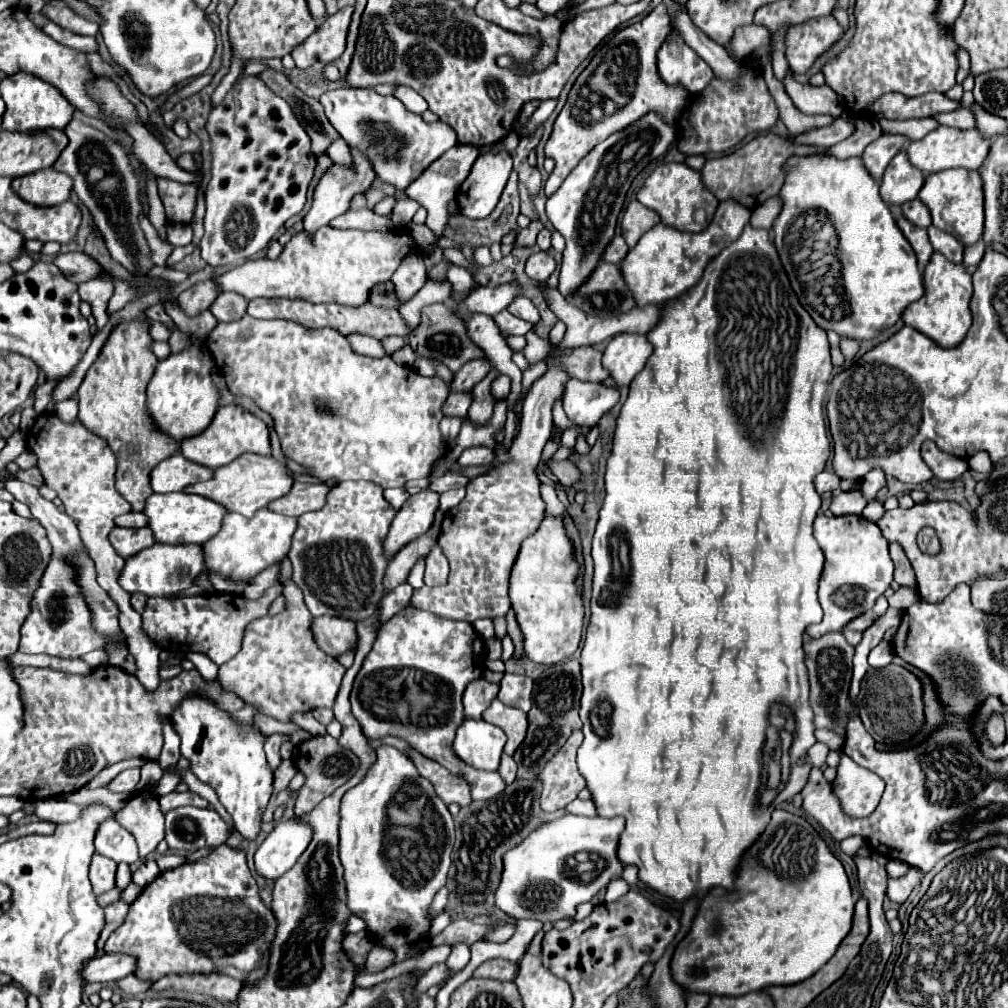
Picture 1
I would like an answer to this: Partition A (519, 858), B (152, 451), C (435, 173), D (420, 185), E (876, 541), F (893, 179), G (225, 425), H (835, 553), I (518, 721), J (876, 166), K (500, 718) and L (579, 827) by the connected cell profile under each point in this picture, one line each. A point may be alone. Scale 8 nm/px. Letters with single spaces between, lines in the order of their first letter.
A L
B
C D
E H
F
G
I K
J

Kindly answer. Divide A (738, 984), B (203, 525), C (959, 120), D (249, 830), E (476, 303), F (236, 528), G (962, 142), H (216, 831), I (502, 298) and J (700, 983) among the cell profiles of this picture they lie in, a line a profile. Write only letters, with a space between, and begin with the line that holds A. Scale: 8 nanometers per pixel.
A J
B
C
D
E I
F
G
H

